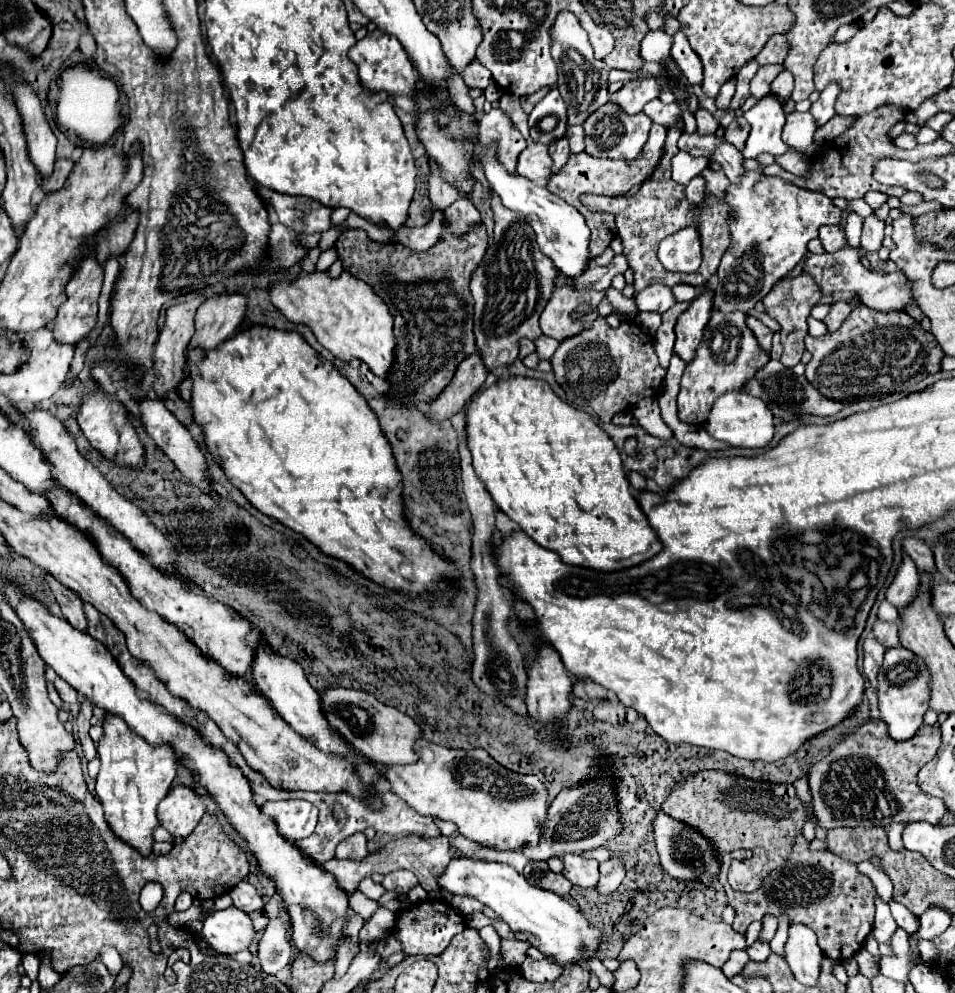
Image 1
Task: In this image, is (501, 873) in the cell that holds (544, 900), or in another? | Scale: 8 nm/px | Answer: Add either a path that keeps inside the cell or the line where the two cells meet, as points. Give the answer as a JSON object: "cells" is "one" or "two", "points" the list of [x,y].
{"cells":"one","points":[[518,882]]}

